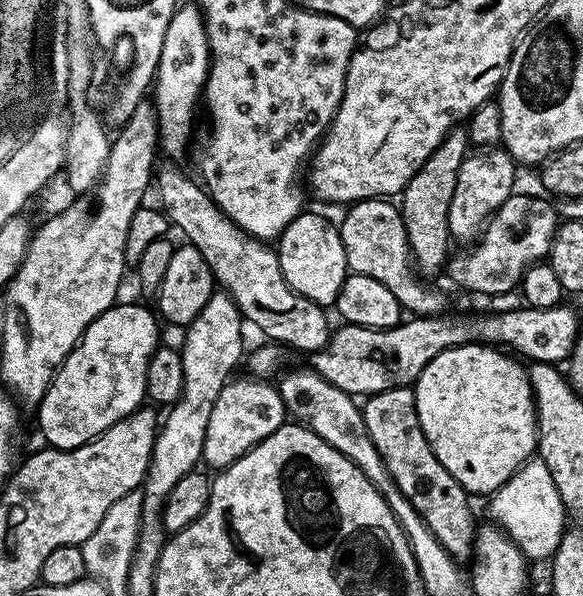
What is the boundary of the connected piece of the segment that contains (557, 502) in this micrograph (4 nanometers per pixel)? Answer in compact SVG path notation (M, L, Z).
M528 460L523 467L508 480L500 490L496 490L490 495L491 514L500 530L505 531L508 538L515 542L515 546L523 554L524 558L534 560L534 558L550 559L555 553L555 549L561 544L563 531L565 529L565 511L563 501L557 492L557 484L553 484L553 476L549 476L549 468L538 460Z

